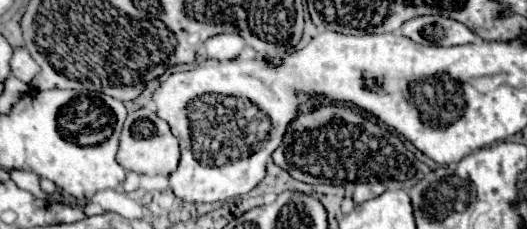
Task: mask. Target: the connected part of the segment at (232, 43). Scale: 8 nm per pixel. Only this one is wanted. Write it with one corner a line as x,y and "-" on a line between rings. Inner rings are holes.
216,35
210,37
206,41
206,55
210,59
218,59
218,61
230,61
234,57
238,57
244,51
244,41
238,35

